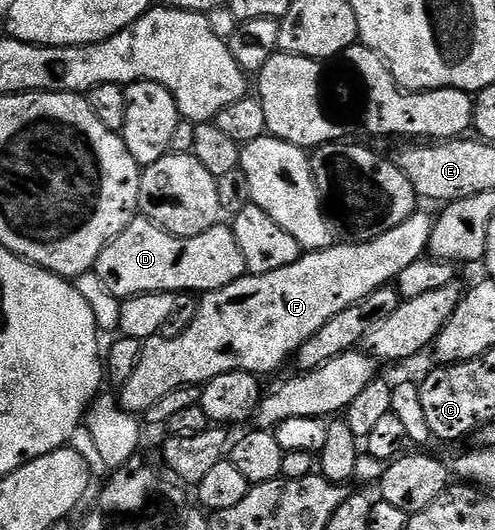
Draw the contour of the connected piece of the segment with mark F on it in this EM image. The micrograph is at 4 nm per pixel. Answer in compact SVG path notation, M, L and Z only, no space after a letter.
M424 210L414 211L403 225L383 233L366 243L356 241L338 242L322 251L303 253L295 265L287 265L284 269L275 269L275 273L262 275L244 274L231 285L218 291L206 291L200 296L201 304L197 307L197 316L189 323L186 331L178 333L174 339L158 337L144 340L139 357L139 365L135 365L135 373L120 388L119 402L121 408L132 415L144 416L151 405L167 397L180 387L196 387L209 383L215 377L232 371L246 371L258 377L266 377L277 371L285 362L296 356L299 345L311 337L311 333L319 333L335 313L343 313L351 305L363 301L372 291L392 284L411 261L422 258L428 252L429 238L433 232L434 216L424 215Z

